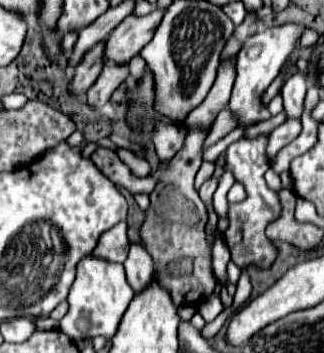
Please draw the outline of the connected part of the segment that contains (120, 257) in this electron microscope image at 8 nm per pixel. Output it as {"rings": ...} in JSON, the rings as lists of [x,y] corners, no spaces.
{"rings":[[[121,221],[119,225],[113,225],[103,237],[99,237],[99,245],[93,255],[103,257],[113,263],[123,263],[127,259],[129,251],[129,237],[127,237],[127,221]]]}

